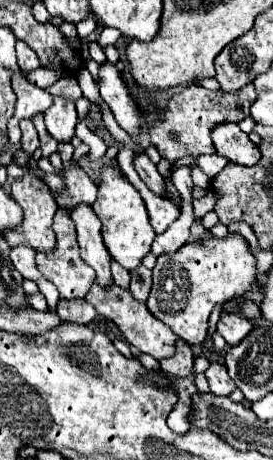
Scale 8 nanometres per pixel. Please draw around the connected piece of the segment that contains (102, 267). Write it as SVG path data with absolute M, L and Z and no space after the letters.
M79 203L75 207L69 207L69 217L77 225L77 239L81 247L81 257L85 263L89 263L97 273L97 283L107 287L113 283L111 269L109 269L109 251L101 239L101 221L97 219L95 211L87 203Z

